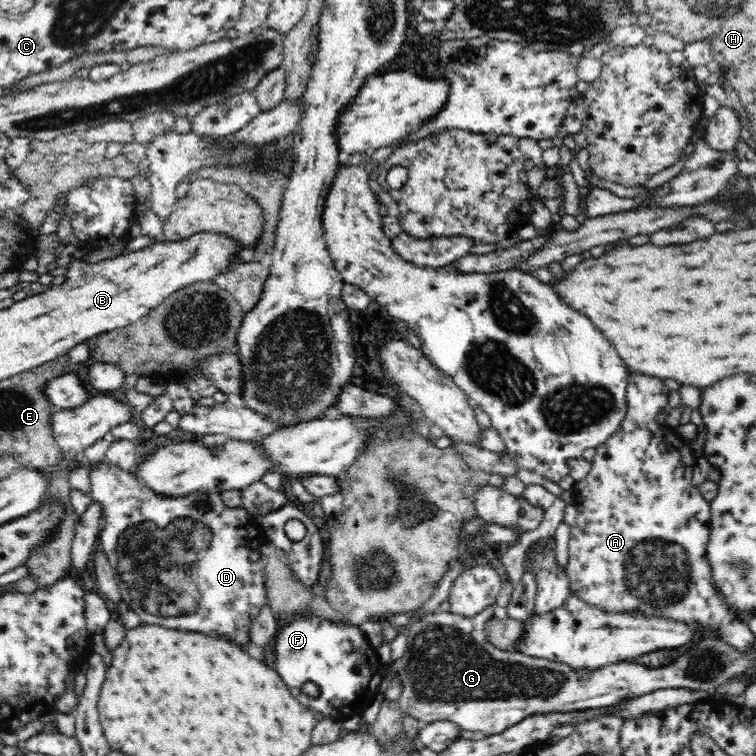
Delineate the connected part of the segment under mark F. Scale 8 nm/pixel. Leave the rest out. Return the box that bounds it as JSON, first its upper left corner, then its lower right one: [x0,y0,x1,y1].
[270,613,384,723]

